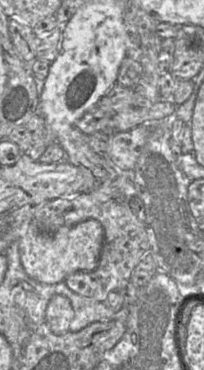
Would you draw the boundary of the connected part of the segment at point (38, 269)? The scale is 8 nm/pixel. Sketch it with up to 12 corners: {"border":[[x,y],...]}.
{"border":[[88,219],[18,242],[27,276],[56,284],[96,269],[104,243]]}

